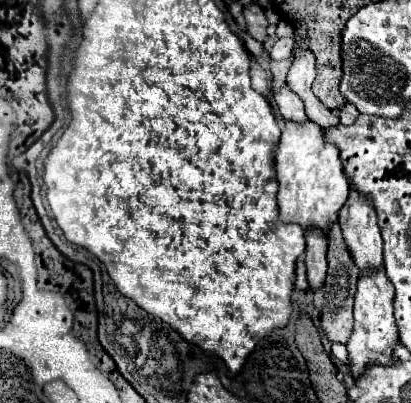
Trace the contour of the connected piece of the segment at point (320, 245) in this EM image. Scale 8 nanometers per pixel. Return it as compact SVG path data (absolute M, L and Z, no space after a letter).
M305 232L305 238L305 264L309 286L311 290L319 290L325 286L327 278L327 236L321 236L321 232Z

